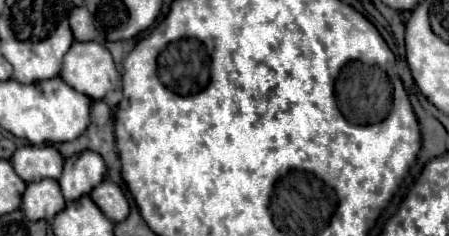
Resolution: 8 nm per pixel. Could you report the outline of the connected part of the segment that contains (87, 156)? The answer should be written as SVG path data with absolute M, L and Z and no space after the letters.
M81 151L69 157L65 161L65 169L59 179L65 201L89 195L91 189L95 189L95 185L103 181L103 175L105 175L105 163L99 153Z

